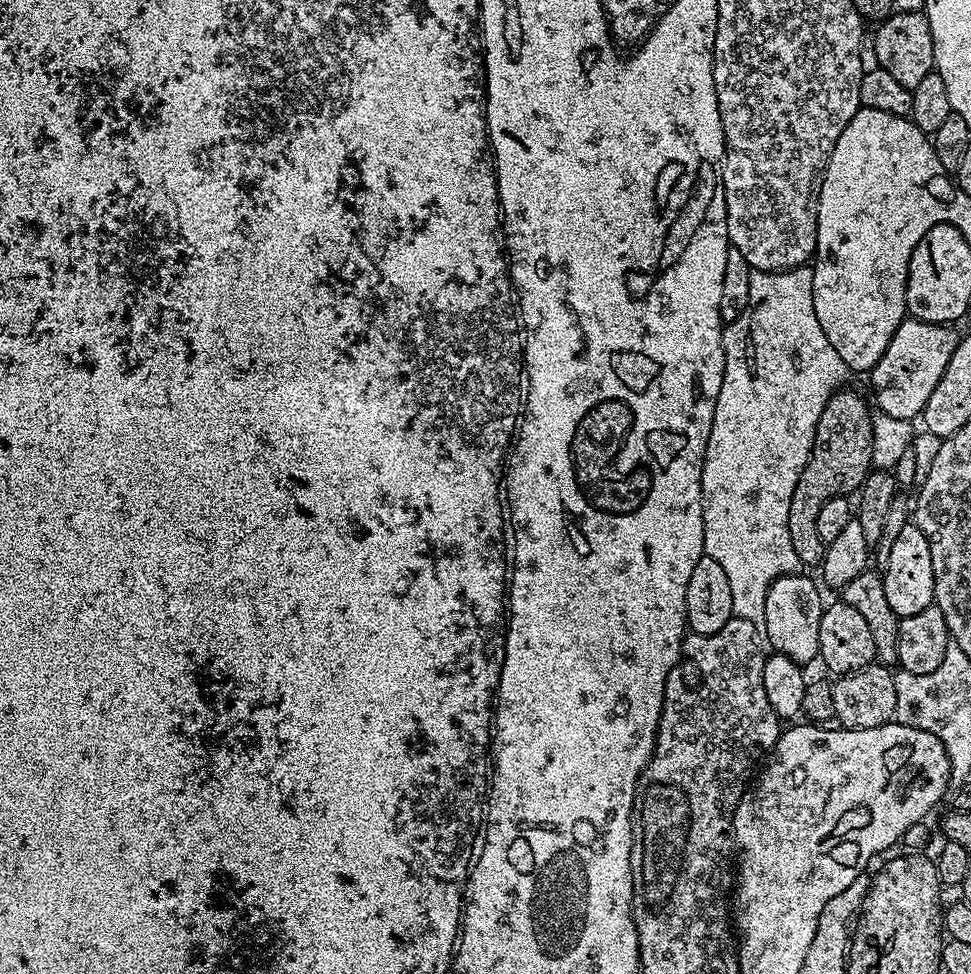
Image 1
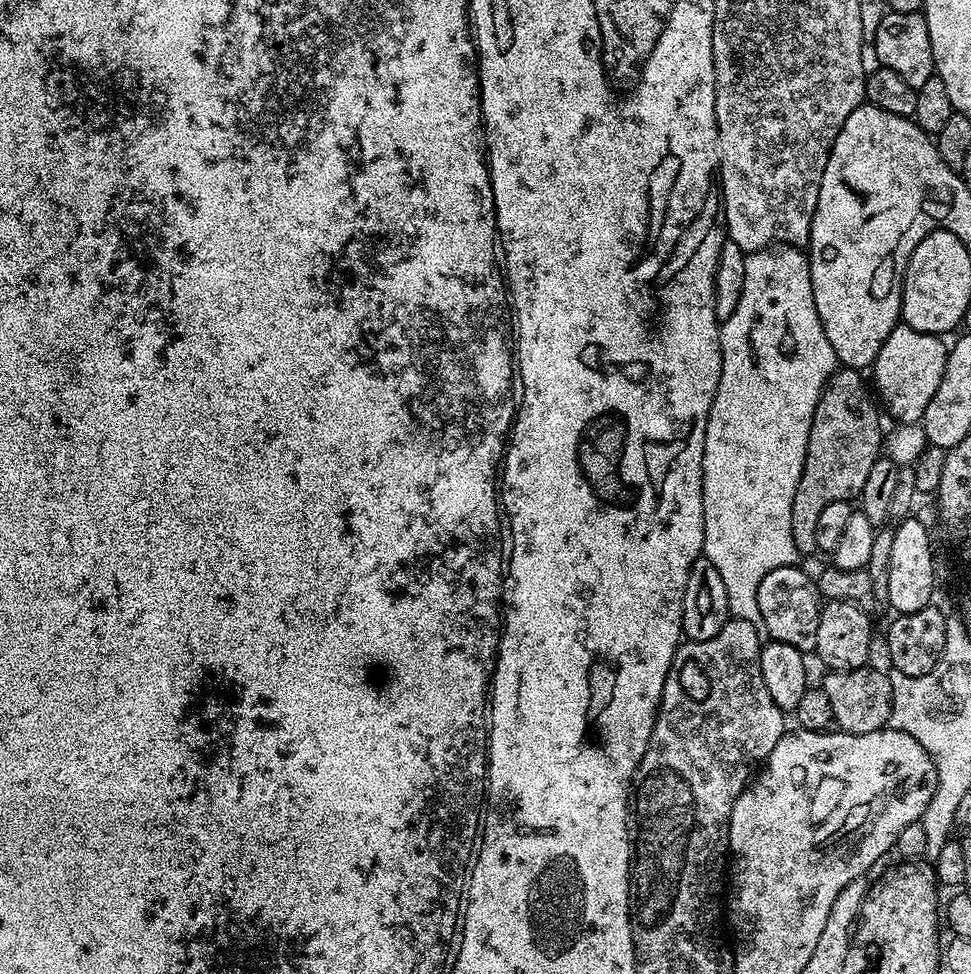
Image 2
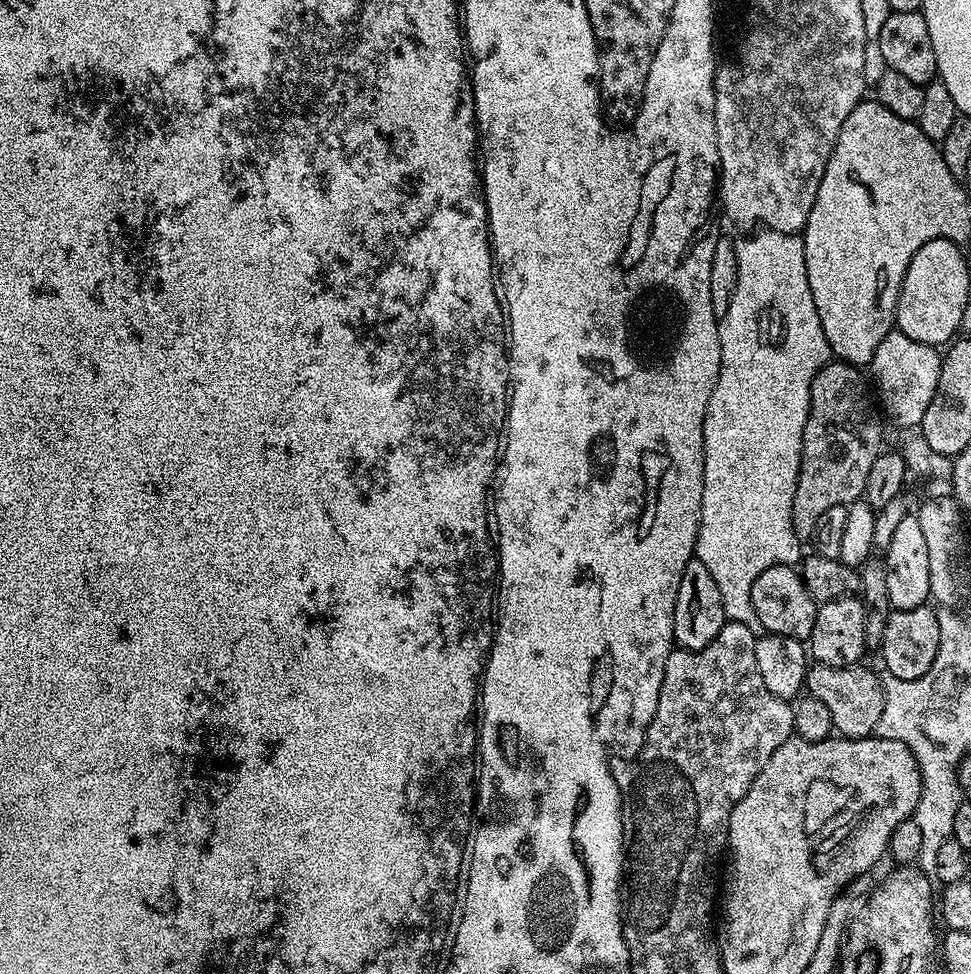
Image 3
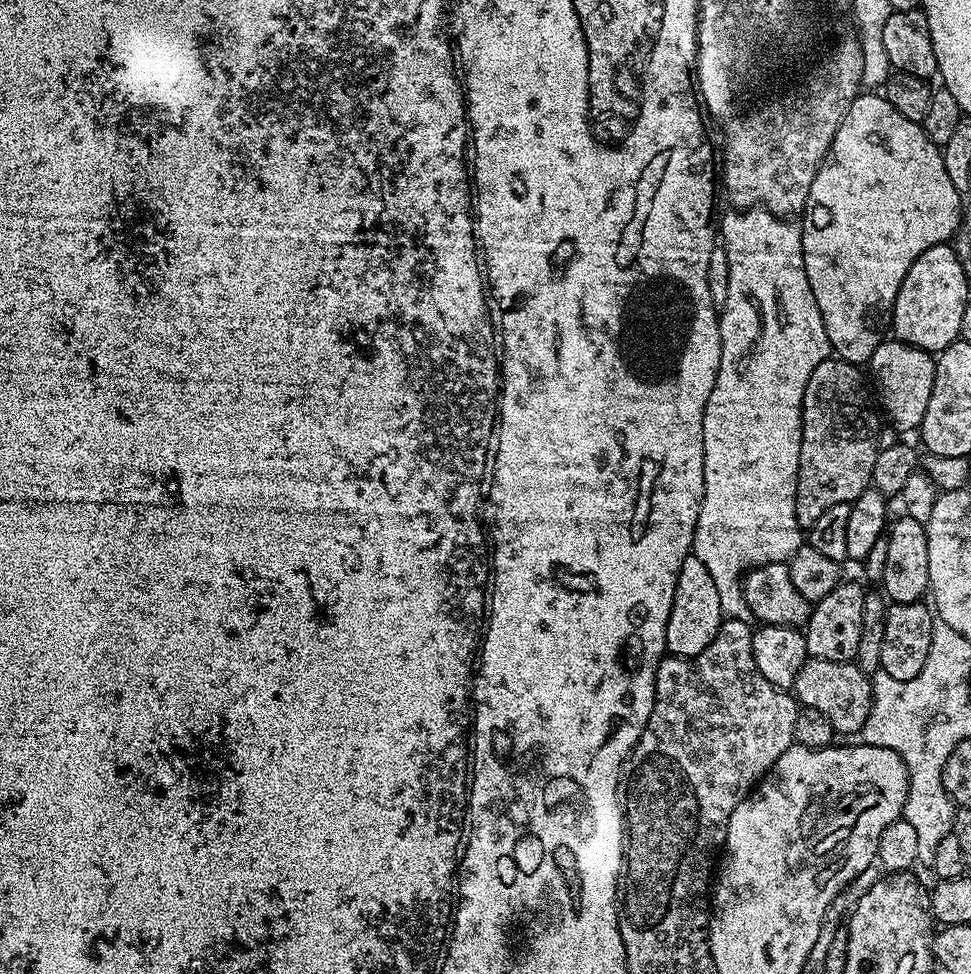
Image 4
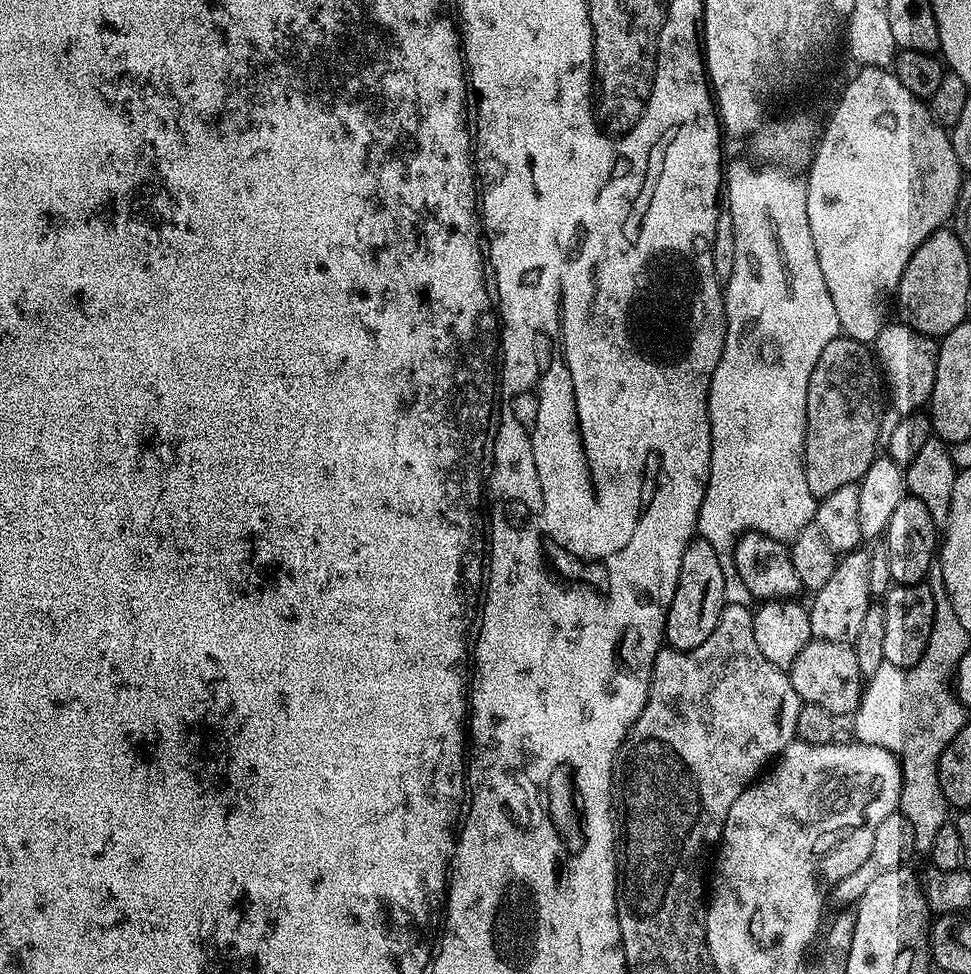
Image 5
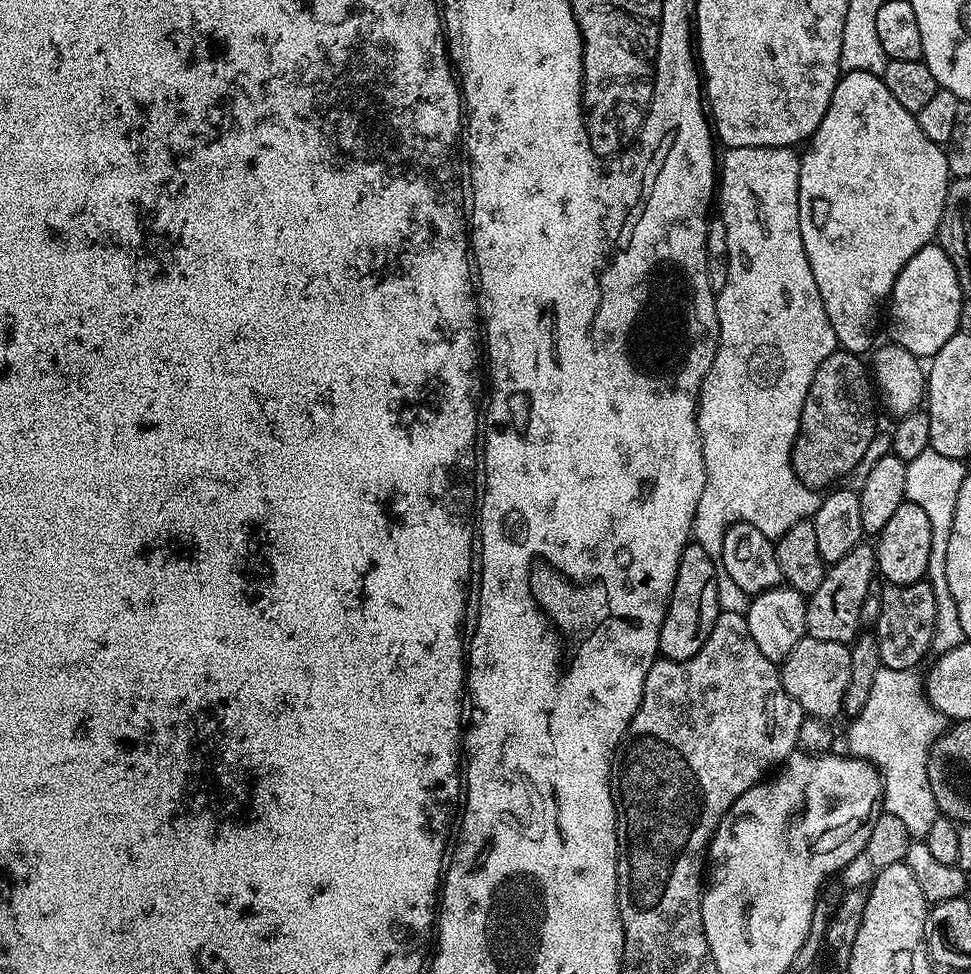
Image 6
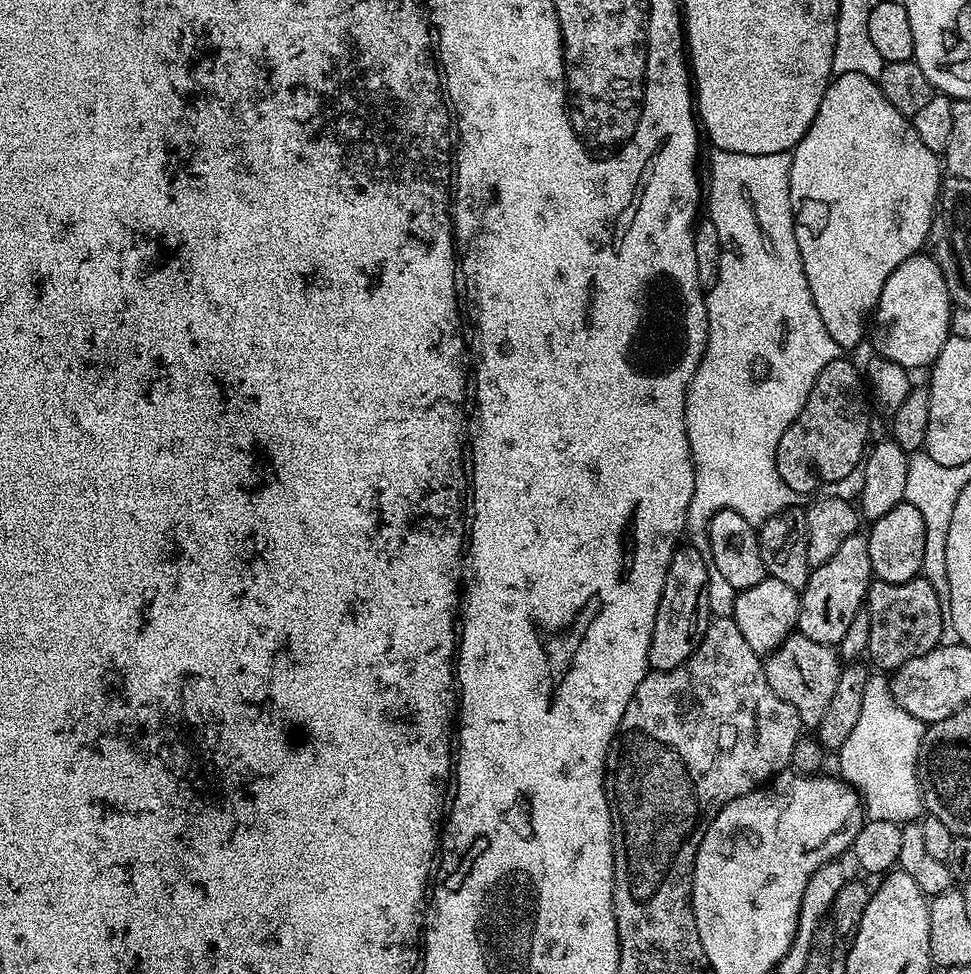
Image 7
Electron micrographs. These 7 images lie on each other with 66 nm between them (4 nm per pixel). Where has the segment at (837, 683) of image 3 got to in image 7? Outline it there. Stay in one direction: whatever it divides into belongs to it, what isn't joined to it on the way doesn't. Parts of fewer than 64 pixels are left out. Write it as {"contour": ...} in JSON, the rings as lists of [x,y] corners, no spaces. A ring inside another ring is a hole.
{"contour":[[[799,634],[787,636],[773,652],[767,653],[764,660],[764,673],[770,686],[778,698],[794,706],[800,723],[804,726],[820,723],[822,713],[826,711],[826,706],[838,687],[841,667],[842,660],[833,645],[814,642]]]}

